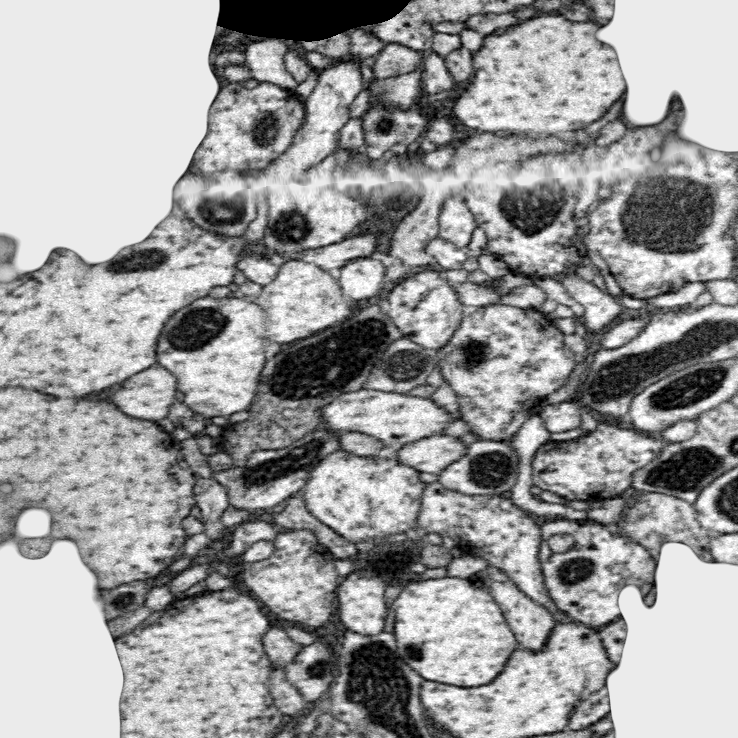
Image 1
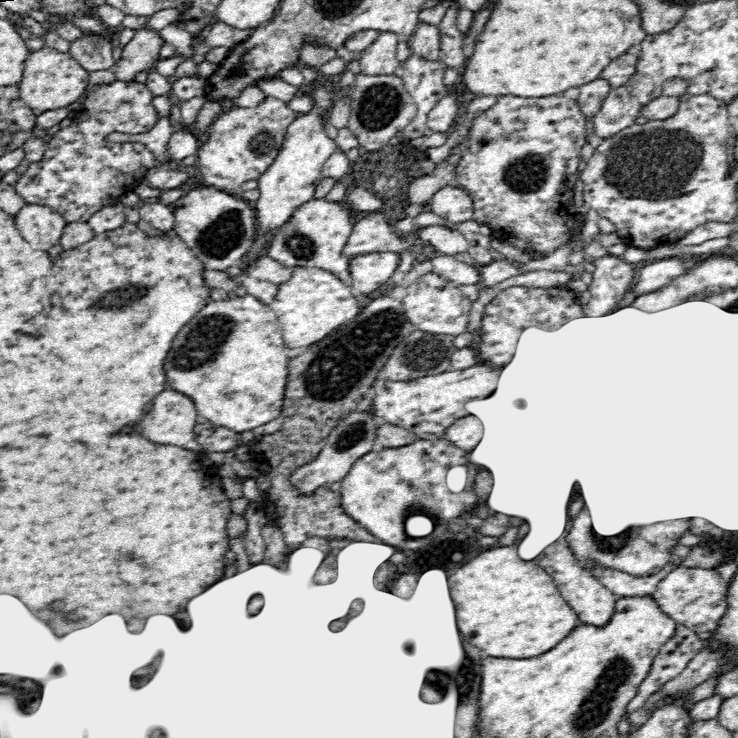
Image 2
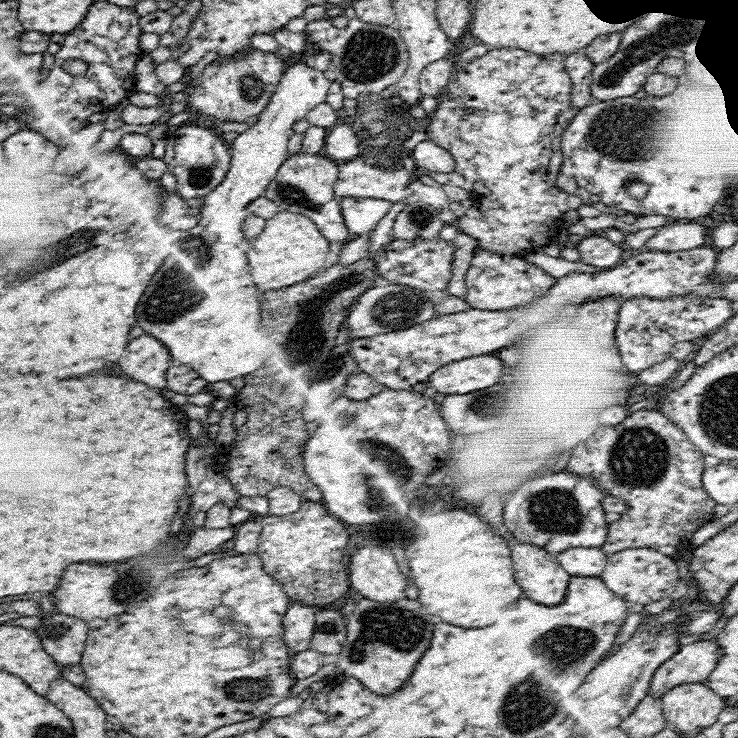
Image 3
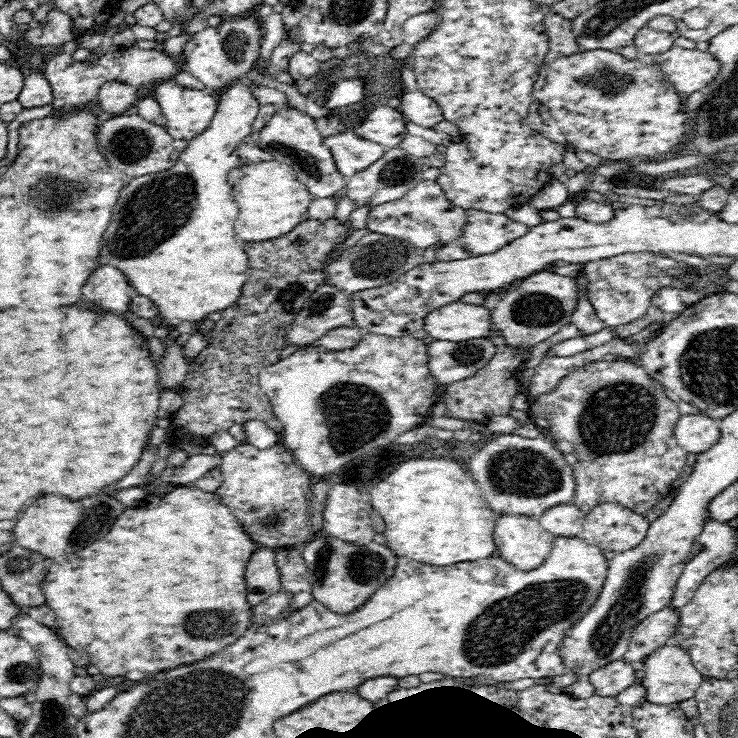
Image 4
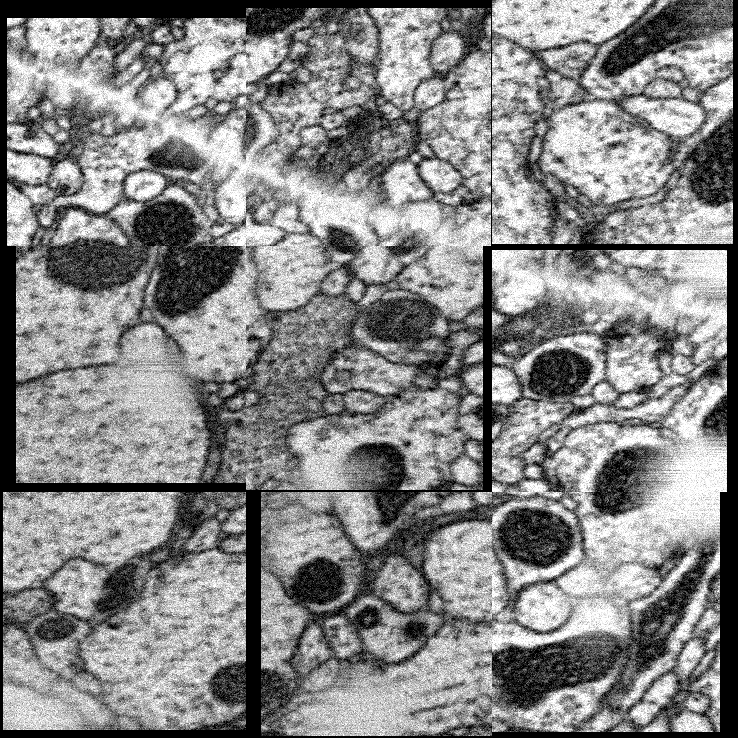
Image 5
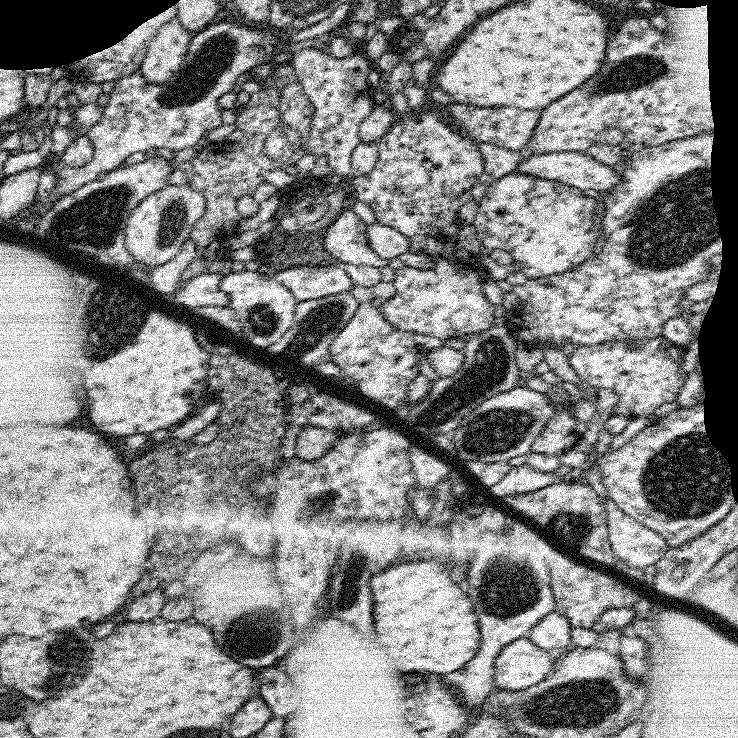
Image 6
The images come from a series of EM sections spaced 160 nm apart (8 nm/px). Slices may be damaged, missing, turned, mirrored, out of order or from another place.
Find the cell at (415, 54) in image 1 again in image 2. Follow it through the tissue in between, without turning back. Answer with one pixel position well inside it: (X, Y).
(381, 57)

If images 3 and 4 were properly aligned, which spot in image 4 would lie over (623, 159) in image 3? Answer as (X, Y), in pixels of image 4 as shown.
(608, 111)

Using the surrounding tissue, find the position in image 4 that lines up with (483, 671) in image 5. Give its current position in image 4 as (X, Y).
(430, 612)

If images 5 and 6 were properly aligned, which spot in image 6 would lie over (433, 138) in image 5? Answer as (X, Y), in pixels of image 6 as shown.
(367, 200)

